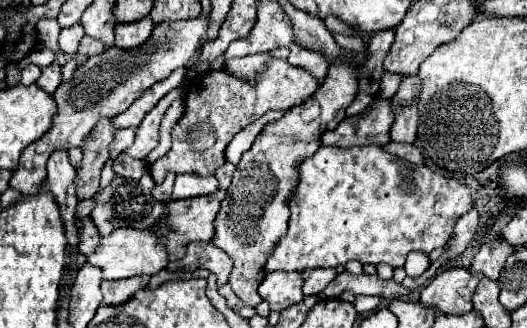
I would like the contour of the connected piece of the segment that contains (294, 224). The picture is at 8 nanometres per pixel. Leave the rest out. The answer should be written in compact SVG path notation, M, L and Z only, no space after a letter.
M320 146L314 156L308 156L300 168L300 182L290 198L290 222L286 236L278 242L266 262L266 270L302 272L310 268L336 268L350 260L362 264L386 262L392 268L404 266L408 252L422 250L430 254L442 248L452 234L452 228L470 206L470 190L458 180L446 176L436 168L412 168L406 160L394 158L382 146L352 146L326 148Z

